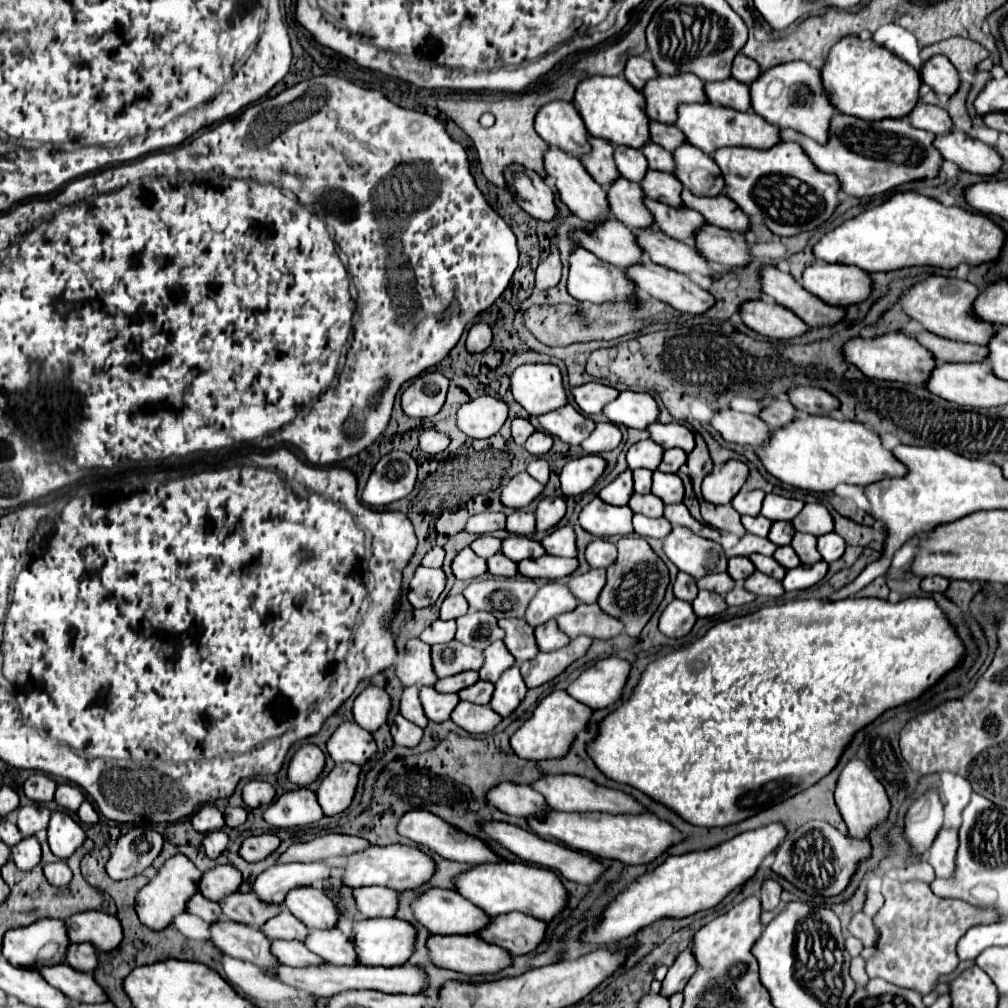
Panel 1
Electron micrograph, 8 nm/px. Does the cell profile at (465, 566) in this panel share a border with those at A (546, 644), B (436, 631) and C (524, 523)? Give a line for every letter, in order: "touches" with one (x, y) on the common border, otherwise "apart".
A: apart
B: apart
C: apart

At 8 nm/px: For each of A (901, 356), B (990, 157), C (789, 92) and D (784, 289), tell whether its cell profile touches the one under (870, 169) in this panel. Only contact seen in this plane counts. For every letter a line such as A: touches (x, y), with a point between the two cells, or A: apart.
A: apart
B: touches (937, 148)
C: touches (809, 136)
D: apart

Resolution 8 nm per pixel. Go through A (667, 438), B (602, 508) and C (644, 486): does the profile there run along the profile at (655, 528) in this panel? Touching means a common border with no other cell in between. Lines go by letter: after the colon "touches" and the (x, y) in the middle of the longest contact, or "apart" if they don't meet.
A: apart
B: touches (632, 523)
C: apart

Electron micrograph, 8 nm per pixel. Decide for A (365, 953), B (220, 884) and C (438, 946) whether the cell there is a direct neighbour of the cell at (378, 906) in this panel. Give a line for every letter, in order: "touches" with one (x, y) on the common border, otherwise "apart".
A: touches (376, 917)
B: apart
C: apart

